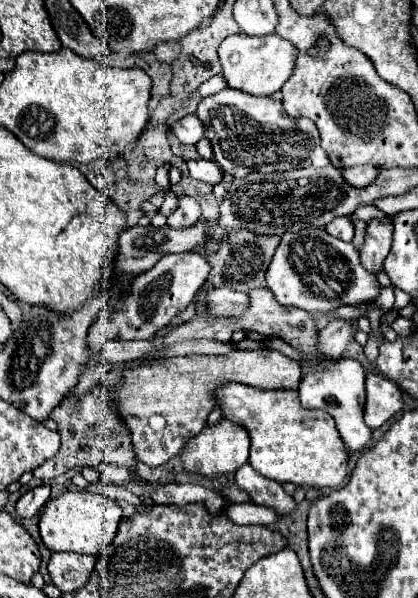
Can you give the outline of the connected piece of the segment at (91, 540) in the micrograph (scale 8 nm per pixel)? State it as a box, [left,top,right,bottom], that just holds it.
[40,490,122,556]

